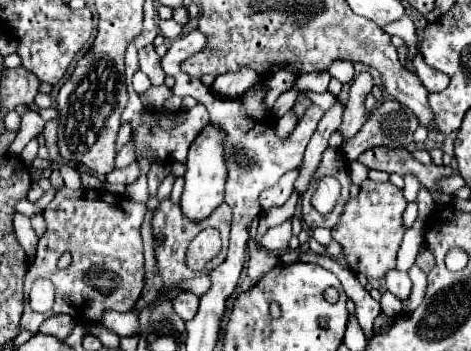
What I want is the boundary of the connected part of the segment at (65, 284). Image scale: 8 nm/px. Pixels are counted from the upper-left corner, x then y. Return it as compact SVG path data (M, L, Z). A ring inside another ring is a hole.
M61 188L55 196L55 200L45 208L45 222L47 230L43 234L41 248L37 246L37 258L35 264L29 268L24 279L24 311L21 318L23 330L35 330L37 328L37 314L29 305L29 290L31 284L37 278L49 278L55 286L55 306L43 314L43 318L51 318L55 314L69 314L77 324L99 324L105 310L117 310L117 312L129 312L135 302L141 296L143 290L144 274L144 250L141 244L141 222L147 208L139 202L133 202L129 198L121 198L115 194L107 194L103 190L69 190ZM69 252L73 256L69 268L61 270L57 268L57 260L61 254Z

